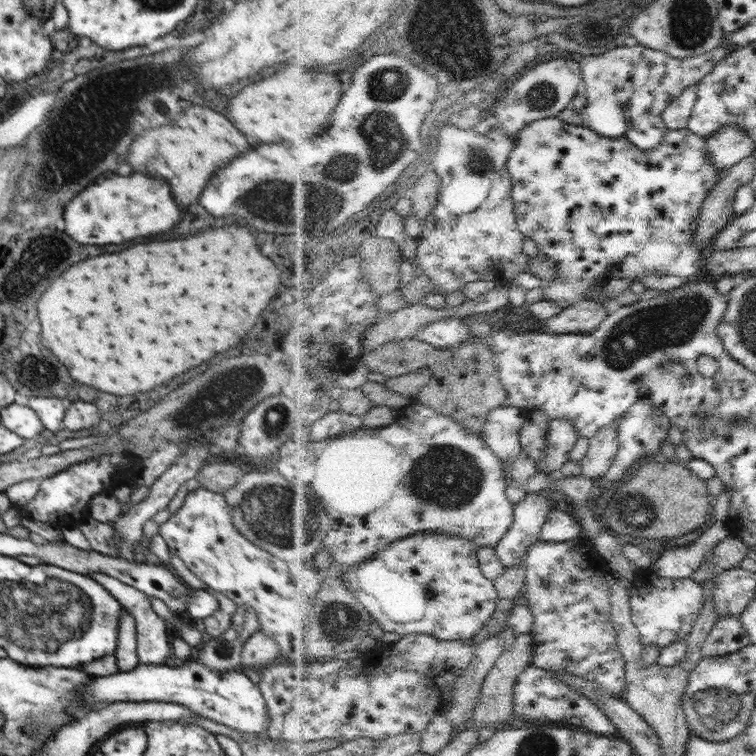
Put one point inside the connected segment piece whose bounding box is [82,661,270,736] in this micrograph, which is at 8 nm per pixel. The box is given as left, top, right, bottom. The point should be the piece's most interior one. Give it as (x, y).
(230, 698)

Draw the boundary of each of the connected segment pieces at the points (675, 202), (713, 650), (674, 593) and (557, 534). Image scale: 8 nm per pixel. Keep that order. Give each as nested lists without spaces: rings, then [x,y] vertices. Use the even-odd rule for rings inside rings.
[[[560,116],[554,118],[544,118],[534,124],[530,124],[526,130],[520,132],[520,146],[514,152],[514,158],[510,158],[510,170],[514,170],[514,196],[517,204],[518,222],[524,234],[536,240],[540,248],[549,254],[557,262],[561,271],[561,278],[552,285],[544,288],[544,298],[550,301],[558,301],[562,305],[562,310],[586,301],[590,296],[590,291],[596,284],[607,284],[616,278],[632,278],[633,281],[640,280],[644,276],[652,274],[668,274],[683,280],[688,280],[700,270],[705,270],[706,260],[702,255],[702,246],[694,242],[694,231],[698,223],[698,215],[702,211],[702,206],[709,198],[710,192],[722,181],[724,174],[715,168],[713,159],[708,156],[707,142],[709,138],[703,138],[695,134],[690,128],[682,130],[669,130],[665,142],[652,151],[641,150],[635,146],[628,138],[610,138],[601,136],[596,130],[584,126],[575,126],[565,122]]]
[[[736,616],[719,618],[704,648],[704,656],[735,654],[751,644],[747,628]]]
[[[654,566],[638,572],[637,579],[631,586],[631,604],[633,620],[645,646],[659,644],[666,648],[674,642],[690,640],[691,633],[703,614],[705,596],[705,584],[700,584],[693,578],[664,578]]]
[[[563,508],[550,510],[549,521],[543,528],[542,538],[547,541],[566,542],[584,534],[582,523]]]

